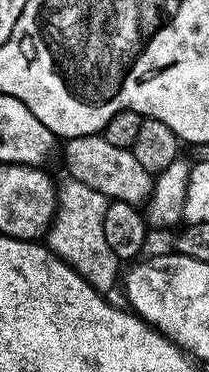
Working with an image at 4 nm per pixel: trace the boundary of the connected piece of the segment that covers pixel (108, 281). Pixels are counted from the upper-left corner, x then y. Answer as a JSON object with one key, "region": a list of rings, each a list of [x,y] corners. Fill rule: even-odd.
{"region":[[[73,180],[57,187],[58,208],[54,212],[54,220],[44,235],[45,245],[50,247],[56,257],[64,260],[81,278],[99,292],[110,292],[117,278],[119,281],[120,259],[112,252],[104,237],[104,215],[110,200],[100,192],[88,188]]]}

